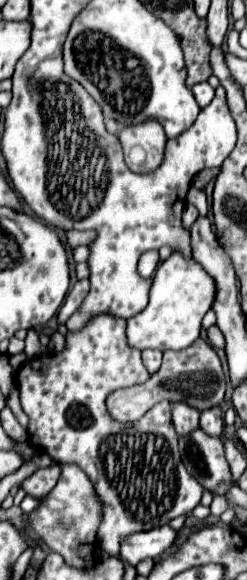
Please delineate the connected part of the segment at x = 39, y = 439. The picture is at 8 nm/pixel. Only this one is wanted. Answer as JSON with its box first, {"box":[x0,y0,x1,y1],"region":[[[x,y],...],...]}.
{"box":[16,314,204,556],"region":[[[102,314],[92,318],[82,330],[84,332],[66,334],[66,348],[62,352],[44,354],[28,360],[16,372],[16,380],[20,384],[22,410],[30,418],[28,442],[38,450],[46,450],[54,462],[76,464],[86,472],[104,508],[104,520],[100,522],[100,526],[106,526],[106,530],[116,530],[116,548],[114,552],[110,552],[114,556],[118,552],[120,538],[164,526],[176,516],[190,514],[200,504],[204,488],[200,488],[198,480],[186,472],[180,460],[178,434],[172,426],[172,404],[168,400],[160,400],[154,408],[150,408],[146,416],[132,424],[114,420],[106,410],[108,394],[118,388],[144,384],[150,376],[150,372],[142,364],[140,350],[128,346],[126,320]]]}

